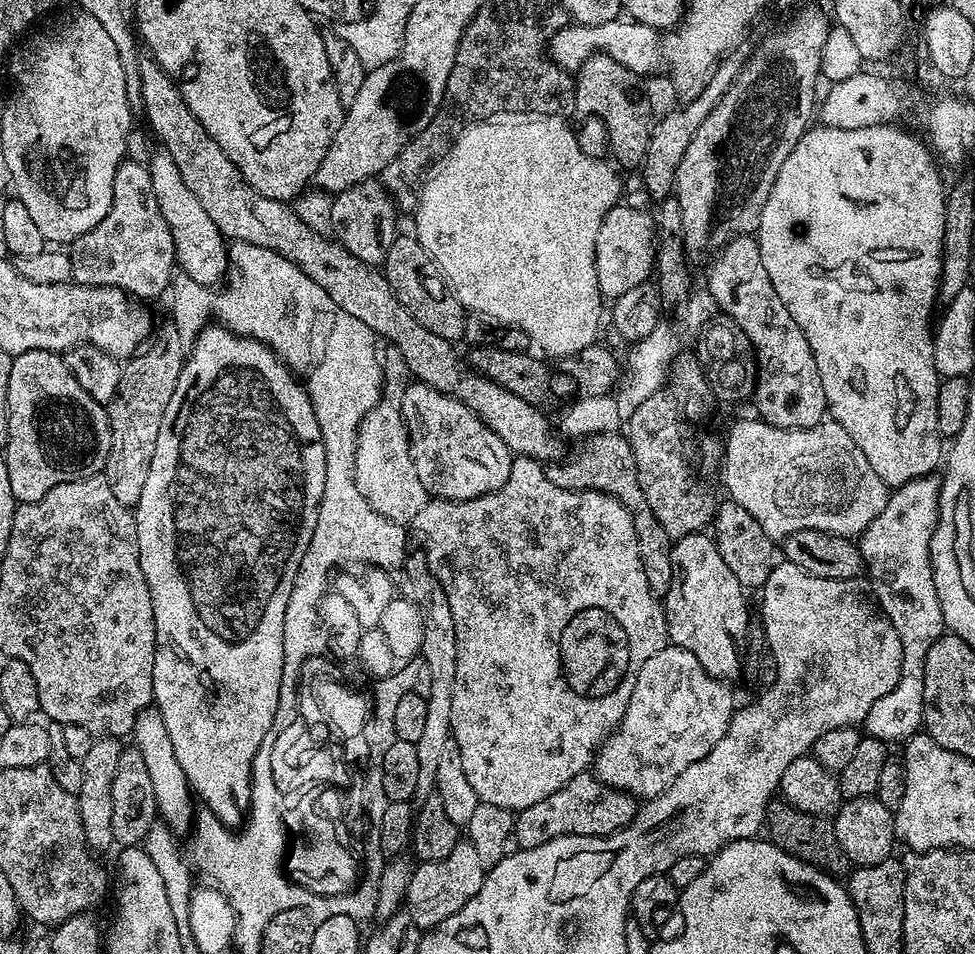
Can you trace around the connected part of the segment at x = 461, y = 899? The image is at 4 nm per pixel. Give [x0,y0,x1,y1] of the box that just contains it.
[406,842,486,930]

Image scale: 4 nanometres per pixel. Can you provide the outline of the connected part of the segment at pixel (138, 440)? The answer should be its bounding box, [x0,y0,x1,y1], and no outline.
[106,322,186,510]

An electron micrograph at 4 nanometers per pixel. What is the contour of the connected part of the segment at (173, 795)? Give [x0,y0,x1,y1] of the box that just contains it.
[130,706,194,833]

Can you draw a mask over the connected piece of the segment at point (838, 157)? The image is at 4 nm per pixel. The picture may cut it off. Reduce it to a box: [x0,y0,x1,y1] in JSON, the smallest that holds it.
[758,123,946,489]

